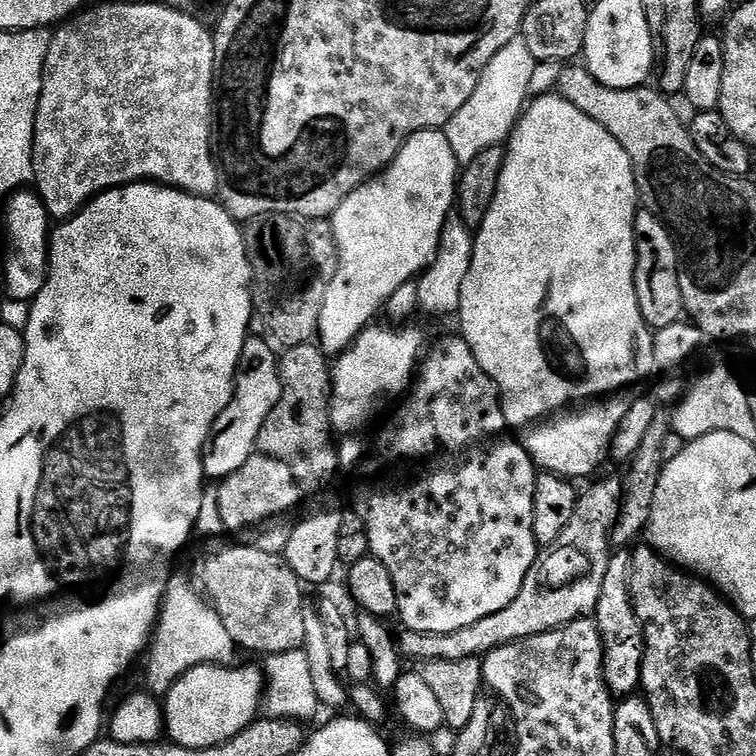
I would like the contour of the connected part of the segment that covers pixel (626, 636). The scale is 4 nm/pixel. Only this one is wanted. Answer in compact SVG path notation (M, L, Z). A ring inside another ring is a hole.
M616 550L609 555L606 578L602 578L602 594L598 594L598 606L594 613L596 625L604 642L604 682L616 694L631 693L634 686L640 683L642 644L637 638L643 637L644 628L640 625L628 589L629 559L629 553L624 550ZM632 636L636 636L636 640Z

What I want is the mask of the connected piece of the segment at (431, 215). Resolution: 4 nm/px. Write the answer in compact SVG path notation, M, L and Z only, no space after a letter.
M427 128L426 131L419 132L410 137L402 146L400 153L392 159L391 164L389 164L384 171L376 173L371 180L366 180L364 183L359 184L342 202L342 206L338 206L338 210L330 218L332 233L336 239L336 270L332 274L332 280L328 283L326 298L322 302L320 330L318 333L319 347L323 349L329 357L335 358L339 356L341 352L346 351L346 349L352 345L357 334L369 327L369 325L375 321L372 319L374 319L376 315L381 315L383 306L390 298L390 294L394 294L394 290L398 290L398 286L402 286L408 279L419 277L420 273L432 263L432 257L439 247L440 235L444 232L444 224L453 215L454 205L457 203L457 185L461 171L462 165L454 158L454 150L450 146L450 142L446 138L444 131Z

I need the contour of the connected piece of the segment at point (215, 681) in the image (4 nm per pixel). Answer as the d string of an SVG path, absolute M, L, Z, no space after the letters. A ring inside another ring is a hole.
M197 664L173 682L162 700L166 736L171 743L194 750L218 746L234 738L234 734L242 734L258 719L265 694L265 673L259 667L232 667Z

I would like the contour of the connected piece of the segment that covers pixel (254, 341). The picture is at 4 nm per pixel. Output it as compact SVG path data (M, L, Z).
M252 334L242 346L232 401L226 410L218 414L212 432L204 443L204 474L209 481L225 480L234 474L234 470L242 470L242 466L246 466L246 462L257 451L258 434L282 394L280 356L268 342L265 337Z

